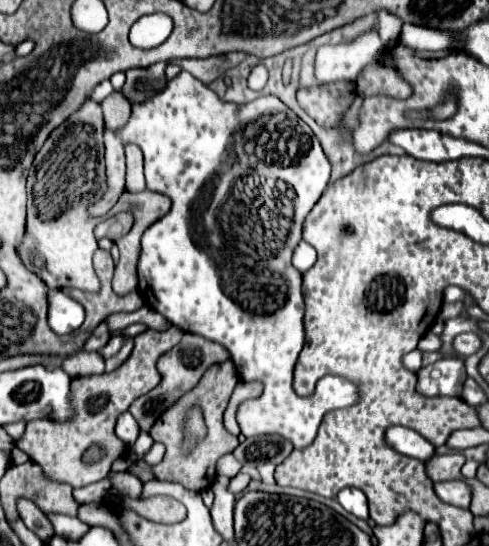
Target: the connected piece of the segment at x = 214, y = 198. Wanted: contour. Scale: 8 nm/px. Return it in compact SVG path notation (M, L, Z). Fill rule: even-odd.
M181 71L175 79L171 79L167 83L165 89L157 91L149 101L143 101L143 103L135 103L131 107L131 117L129 121L113 131L113 129L103 129L103 139L105 139L105 175L107 175L107 191L101 195L101 199L97 199L95 203L89 205L89 213L91 215L105 215L113 205L115 205L115 199L121 197L121 193L125 191L125 181L123 181L123 157L125 157L125 145L127 143L135 143L141 147L143 155L145 155L145 183L147 183L147 189L149 191L157 191L157 193L163 193L167 197L171 197L173 205L171 205L171 211L163 217L163 221L157 221L155 227L147 229L143 239L141 239L141 257L139 257L139 265L137 265L137 275L139 275L139 293L143 295L145 303L161 313L171 325L177 325L181 327L183 331L191 331L191 333L197 333L205 339L211 339L211 341L217 341L225 347L229 347L229 353L231 353L231 359L237 367L237 373L243 381L259 381L263 383L263 393L257 397L257 399L249 399L249 401L243 401L237 409L237 423L241 427L241 433L245 437L253 437L253 435L281 435L285 439L289 439L293 443L295 449L303 449L307 445L313 443L315 435L317 435L317 429L319 429L319 423L325 415L325 411L331 411L331 409L337 409L337 407L349 407L357 401L357 387L353 387L353 383L349 381L343 381L338 376L325 376L321 378L315 388L315 395L311 397L299 397L293 387L291 387L291 379L293 379L293 367L295 367L295 361L297 361L297 355L299 351L303 349L303 341L305 341L305 331L303 331L303 295L301 295L301 273L291 265L291 255L293 255L293 249L297 247L297 243L301 241L301 235L303 235L303 221L305 217L309 215L309 211L313 209L313 205L319 201L321 193L325 191L327 187L327 181L329 181L329 173L331 173L331 163L327 161L317 137L313 135L313 131L301 121L297 119L295 113L291 113L285 105L281 105L283 101L275 95L263 95L255 101L249 101L249 103L227 103L223 99L219 99L207 85L203 85L201 81L197 81L193 75L189 75L187 71ZM273 105L281 105L281 111L283 113L275 113L273 115Z

